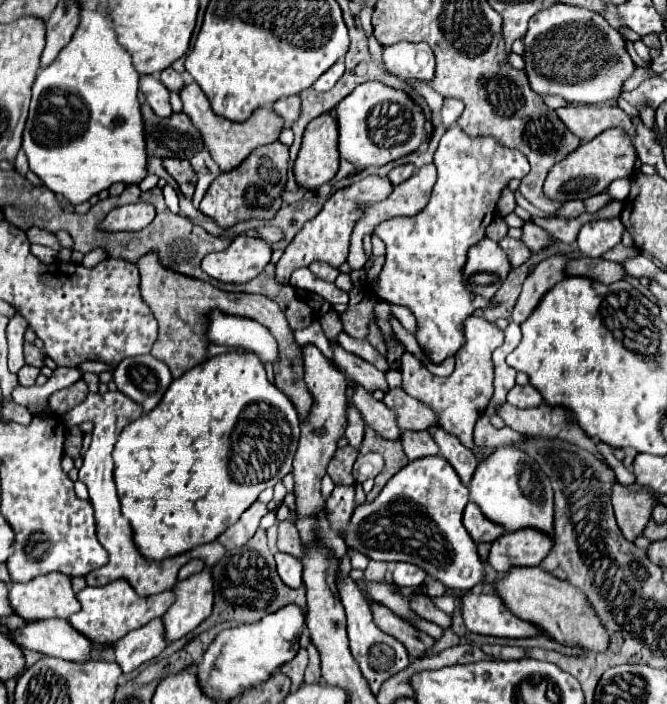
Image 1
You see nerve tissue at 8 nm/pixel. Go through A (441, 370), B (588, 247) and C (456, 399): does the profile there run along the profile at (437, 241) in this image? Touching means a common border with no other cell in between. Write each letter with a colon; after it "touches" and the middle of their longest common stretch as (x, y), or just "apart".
A: touches (435, 362)
B: apart
C: touches (463, 334)

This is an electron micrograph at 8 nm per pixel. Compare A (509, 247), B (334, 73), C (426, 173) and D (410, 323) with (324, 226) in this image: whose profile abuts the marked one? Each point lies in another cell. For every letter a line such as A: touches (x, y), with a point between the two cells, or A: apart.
A: apart
B: apart
C: touches (359, 219)
D: apart

